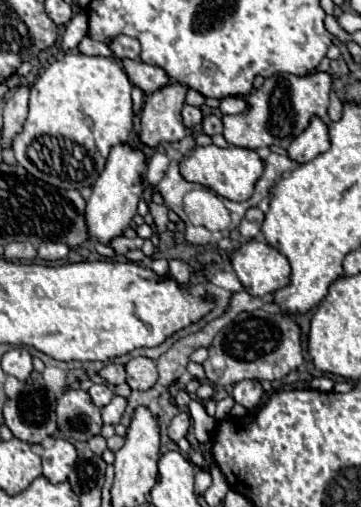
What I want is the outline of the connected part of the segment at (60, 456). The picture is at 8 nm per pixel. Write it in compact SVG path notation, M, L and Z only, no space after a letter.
M54 440L50 446L44 448L42 452L42 468L44 476L52 484L60 484L68 480L70 470L74 468L76 462L76 448L68 440Z

